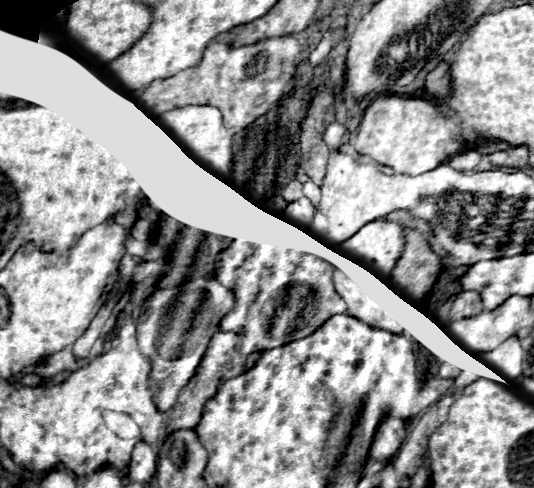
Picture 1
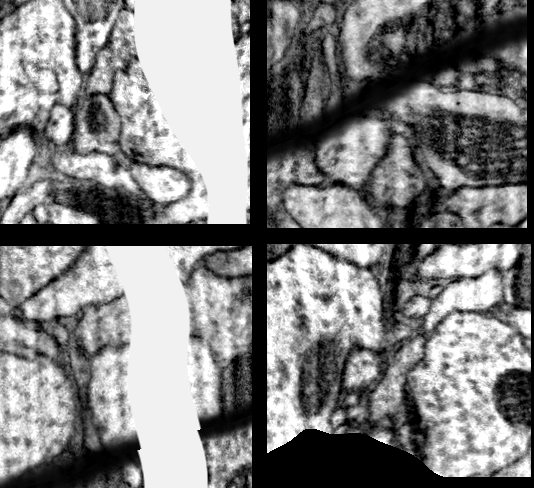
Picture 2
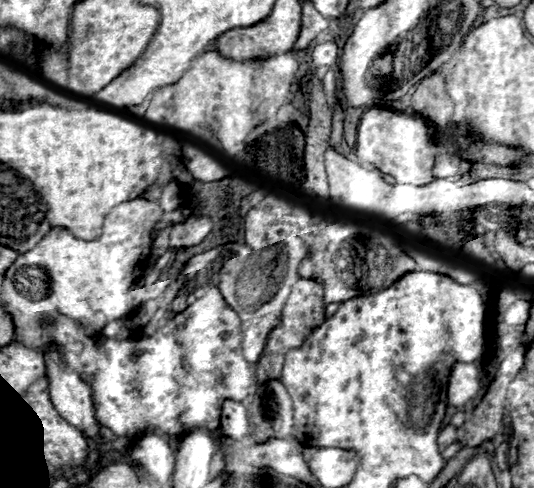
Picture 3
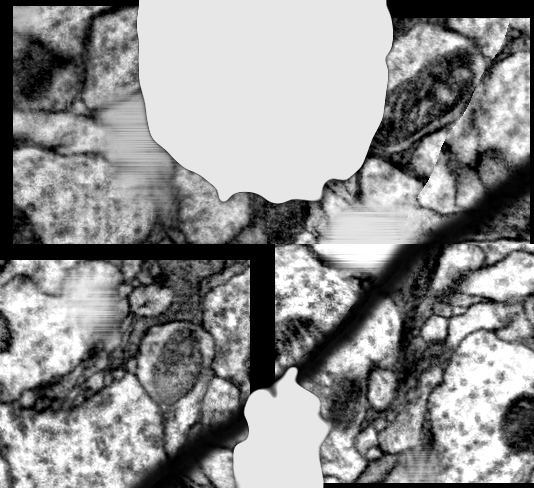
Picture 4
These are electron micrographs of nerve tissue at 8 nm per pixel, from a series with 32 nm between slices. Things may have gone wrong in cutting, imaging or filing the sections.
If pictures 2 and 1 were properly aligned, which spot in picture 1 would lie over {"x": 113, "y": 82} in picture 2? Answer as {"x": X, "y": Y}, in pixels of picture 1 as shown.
{"x": 199, "y": 415}

